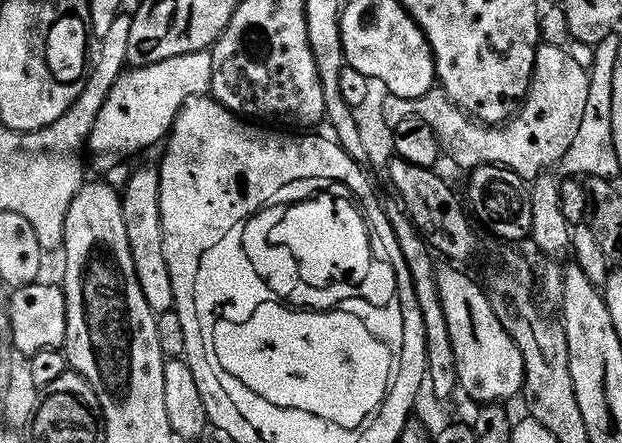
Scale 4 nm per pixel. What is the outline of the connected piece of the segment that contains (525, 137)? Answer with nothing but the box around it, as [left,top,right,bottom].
[418,43,589,181]

